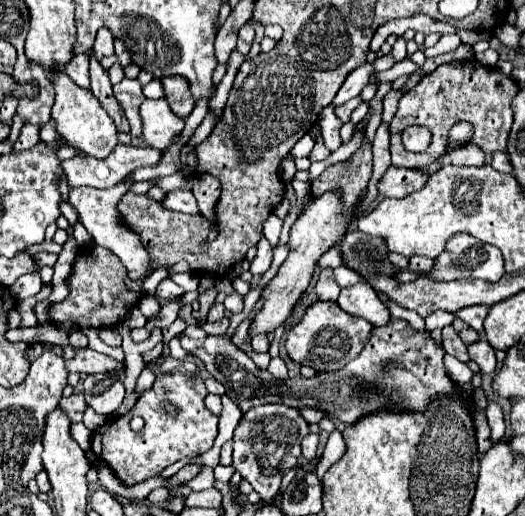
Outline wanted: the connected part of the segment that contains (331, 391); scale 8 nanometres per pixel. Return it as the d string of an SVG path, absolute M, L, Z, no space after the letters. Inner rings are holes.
M393 319L383 327L375 327L361 355L349 361L343 369L333 373L319 371L315 377L309 379L273 379L269 371L259 369L225 335L207 335L203 341L193 341L187 335L181 335L179 341L189 355L203 361L211 377L227 387L227 397L233 399L243 413L255 405L283 403L295 409L311 407L329 413L347 425L353 425L361 417L385 409L425 413L429 403L433 403L437 397L447 397L457 389L443 365L445 349L431 337L429 331L415 331L407 321L401 319Z

